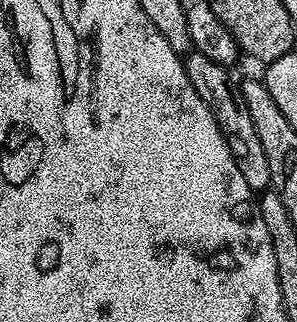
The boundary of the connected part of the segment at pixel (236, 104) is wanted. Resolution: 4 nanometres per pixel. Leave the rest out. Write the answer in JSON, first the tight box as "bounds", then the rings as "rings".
{"bounds":[185,52,271,192],"rings":[[[197,52],[185,55],[186,75],[192,80],[192,88],[196,88],[196,96],[208,104],[224,140],[228,144],[228,152],[232,152],[232,160],[236,160],[236,168],[244,175],[248,188],[255,192],[266,192],[271,189],[268,155],[264,152],[264,144],[260,144],[260,136],[256,136],[256,124],[252,124],[252,116],[248,116],[248,108],[242,99],[242,91],[230,79],[231,71],[225,66],[216,64],[209,56]]]}

